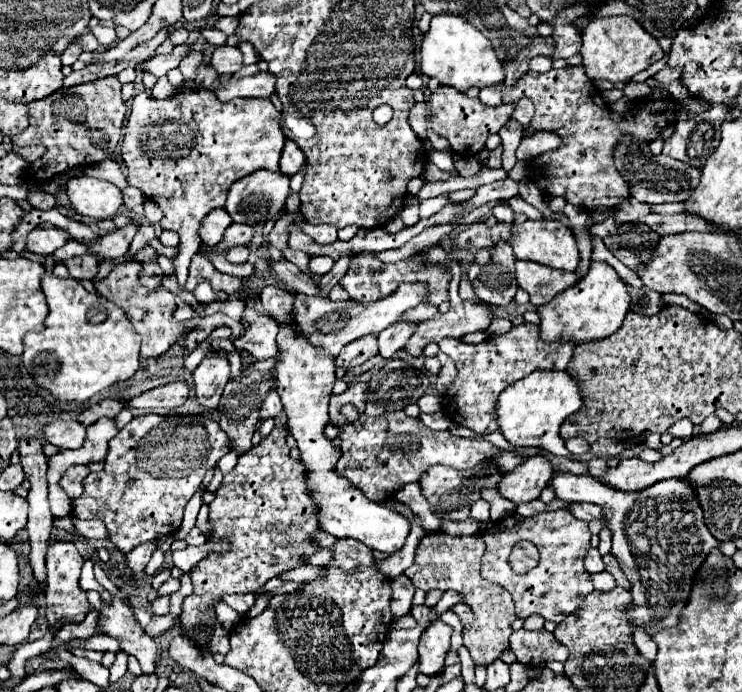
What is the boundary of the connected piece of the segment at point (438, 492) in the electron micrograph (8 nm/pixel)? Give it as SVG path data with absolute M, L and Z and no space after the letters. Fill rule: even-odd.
M434 465L432 469L428 469L428 473L420 477L418 483L422 487L422 495L428 499L430 509L436 517L462 521L462 519L468 519L472 503L480 499L480 491L484 487L496 487L500 479L502 479L502 473L496 473L492 465L476 465L476 469L472 471L458 471L458 469L448 469L444 465L442 467Z

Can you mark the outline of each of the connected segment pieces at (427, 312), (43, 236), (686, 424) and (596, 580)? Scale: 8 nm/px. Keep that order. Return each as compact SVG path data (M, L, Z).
M420 303L420 305L416 305L416 307L408 309L408 311L404 311L402 317L400 317L400 321L418 323L418 321L424 321L424 319L428 319L428 317L434 317L436 313L438 313L436 307L432 307L432 305L428 305L428 303Z
M52 227L52 229L34 229L26 235L26 251L38 255L50 255L66 243L66 231Z
M682 419L682 421L678 421L676 425L672 425L672 427L668 429L668 433L670 433L672 437L676 437L676 439L686 439L686 437L692 435L692 429L694 429L694 425L692 425L688 419Z
M606 571L592 575L592 583L594 583L594 589L596 589L596 591L612 591L612 589L616 587L614 577L608 575Z

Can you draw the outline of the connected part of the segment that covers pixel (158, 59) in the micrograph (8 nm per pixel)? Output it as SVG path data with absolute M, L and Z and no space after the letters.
M178 45L178 47L174 47L172 53L168 53L168 55L158 55L158 53L156 53L152 59L148 59L148 61L142 63L142 69L148 71L148 73L152 73L154 77L164 77L170 69L176 69L176 67L178 67L178 63L186 57L186 53L188 53L190 49L192 49L192 47L188 47L188 45Z

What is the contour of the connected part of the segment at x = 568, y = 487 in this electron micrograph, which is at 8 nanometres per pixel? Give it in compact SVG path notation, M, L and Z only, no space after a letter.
M572 473L554 475L550 483L556 497L566 503L590 501L602 507L604 523L608 523L612 533L612 555L632 583L632 603L626 609L632 633L648 625L660 629L678 625L698 569L708 553L720 545L704 523L696 489L690 485L688 477L664 479L640 493L620 493L600 485L600 481L590 475Z

